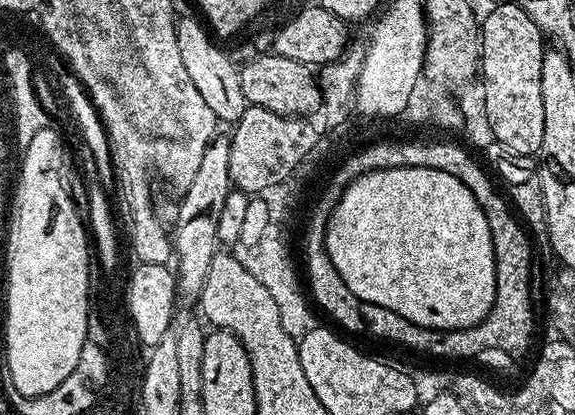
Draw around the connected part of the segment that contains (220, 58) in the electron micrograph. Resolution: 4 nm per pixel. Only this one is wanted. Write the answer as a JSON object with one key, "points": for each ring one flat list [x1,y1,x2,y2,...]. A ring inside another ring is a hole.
{"points":[[177,16,176,38,178,39,178,51,182,55,182,64,186,66,186,72,189,73,194,87,198,87,202,100,210,107,210,111,214,111,217,122,235,123,244,114,246,108,242,95,240,70,237,62,232,62,215,45,217,42,214,40,213,34,199,20,197,21,192,17]]}

